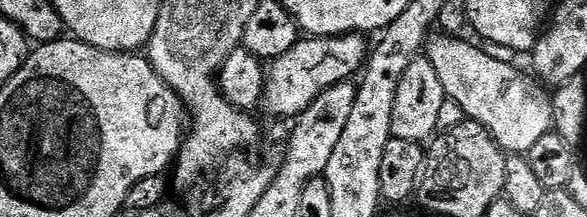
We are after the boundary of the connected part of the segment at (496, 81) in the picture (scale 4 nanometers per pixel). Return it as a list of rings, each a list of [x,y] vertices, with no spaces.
[[[441,32],[433,33],[427,39],[427,43],[424,47],[424,52],[429,62],[432,64],[433,68],[436,70],[436,76],[440,79],[440,84],[443,85],[445,94],[449,101],[452,101],[457,104],[457,106],[462,110],[463,115],[470,119],[471,121],[478,122],[480,125],[485,127],[486,130],[493,136],[493,138],[498,142],[498,145],[506,151],[507,153],[529,153],[529,150],[532,148],[532,145],[536,144],[537,140],[540,140],[541,136],[544,136],[548,133],[551,133],[553,129],[554,122],[554,105],[551,95],[547,94],[542,90],[544,89],[533,77],[526,78],[518,69],[517,65],[508,65],[504,61],[495,60],[492,56],[488,56],[483,47],[476,47],[470,42],[458,42],[459,40],[455,35],[443,34]]]

